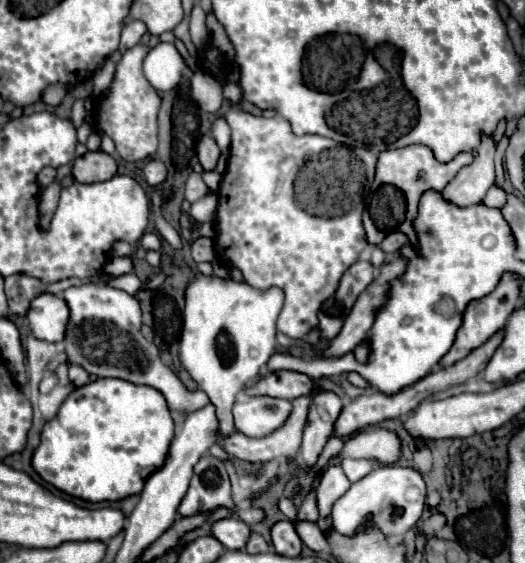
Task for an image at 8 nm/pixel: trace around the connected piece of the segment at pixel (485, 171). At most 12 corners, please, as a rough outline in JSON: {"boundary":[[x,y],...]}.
{"boundary":[[483,138],[473,164],[445,186],[457,206],[485,198],[495,184],[495,142]]}

